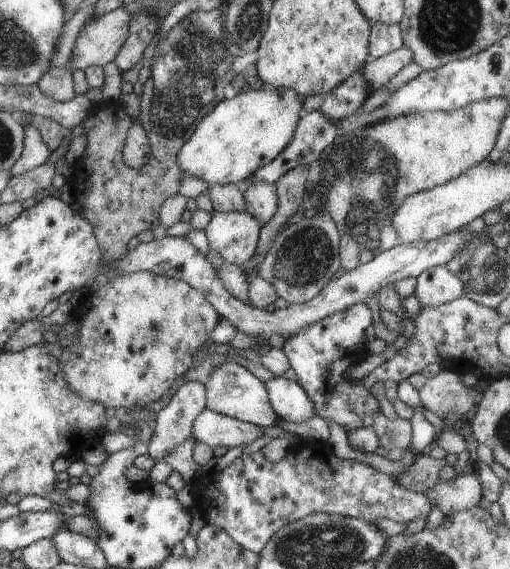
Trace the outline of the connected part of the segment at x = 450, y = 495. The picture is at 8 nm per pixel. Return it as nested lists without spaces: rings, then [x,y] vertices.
[[[474,472],[455,476],[448,481],[437,480],[426,494],[433,505],[446,514],[476,507],[481,500],[481,491],[482,486]]]

